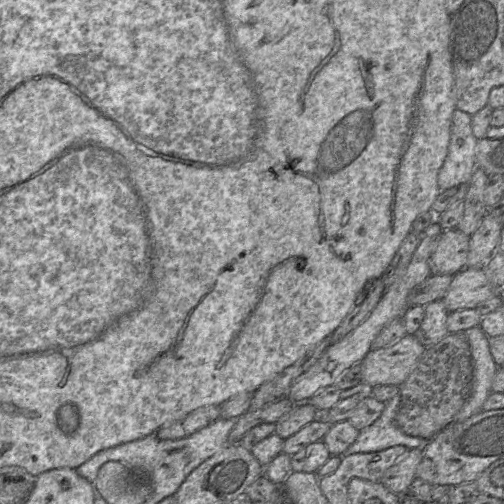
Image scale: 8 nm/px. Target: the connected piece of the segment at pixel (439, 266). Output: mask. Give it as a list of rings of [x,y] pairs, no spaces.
[[[457,229],[443,231],[430,258],[432,275],[455,275],[466,268],[469,240]]]

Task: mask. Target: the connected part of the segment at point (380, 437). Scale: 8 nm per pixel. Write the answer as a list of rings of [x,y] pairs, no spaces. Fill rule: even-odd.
[[[397,394],[384,402],[385,408],[380,417],[373,424],[359,431],[357,439],[342,457],[355,453],[378,452],[398,445],[405,446],[409,450],[422,449],[427,441],[406,435],[394,426],[394,417],[400,401],[400,394]]]

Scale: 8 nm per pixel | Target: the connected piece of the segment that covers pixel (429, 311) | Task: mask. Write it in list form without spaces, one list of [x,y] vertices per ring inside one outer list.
[[[441,300],[427,304],[424,309],[424,319],[414,336],[427,348],[438,343],[449,334],[447,329],[449,312]]]

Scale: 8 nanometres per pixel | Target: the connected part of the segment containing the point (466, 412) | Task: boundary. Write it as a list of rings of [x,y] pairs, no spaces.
[[[479,326],[465,330],[464,334],[471,351],[473,382],[470,396],[456,415],[454,422],[465,421],[483,411],[483,404],[492,393],[492,382],[499,368],[492,357],[489,338]]]

